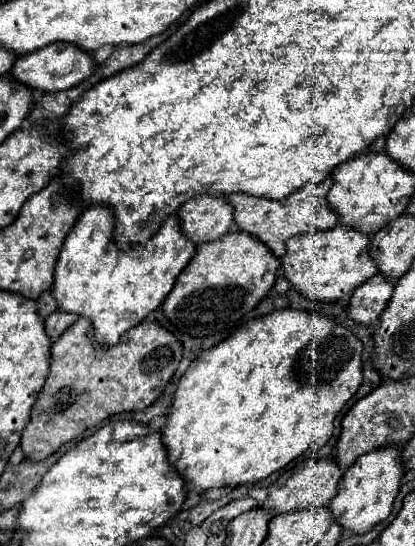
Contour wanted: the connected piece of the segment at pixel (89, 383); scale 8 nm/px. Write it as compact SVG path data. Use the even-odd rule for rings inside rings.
M79 317L67 333L53 343L49 377L21 437L25 457L33 461L41 461L63 443L79 439L109 415L149 407L161 395L183 357L183 343L157 321L141 321L139 327L131 327L115 347L95 343L89 337L91 329L91 321Z

